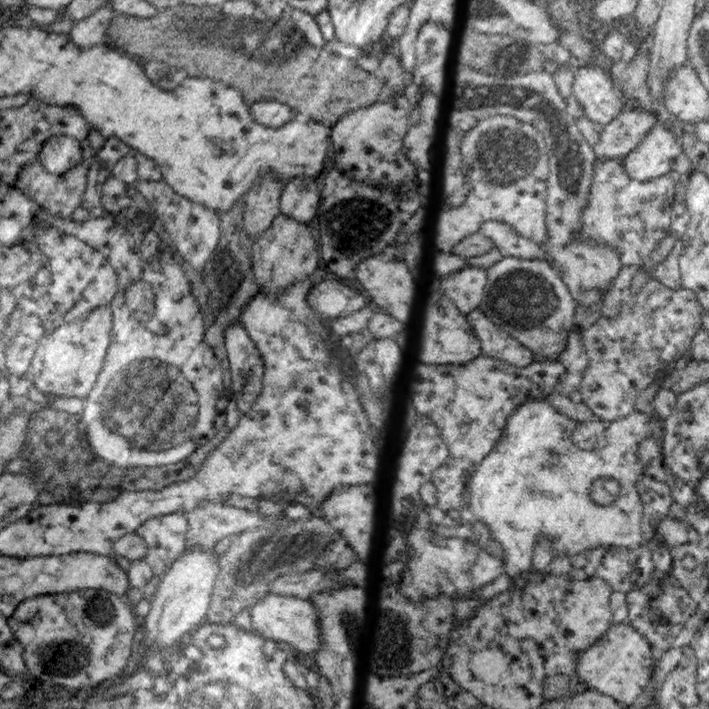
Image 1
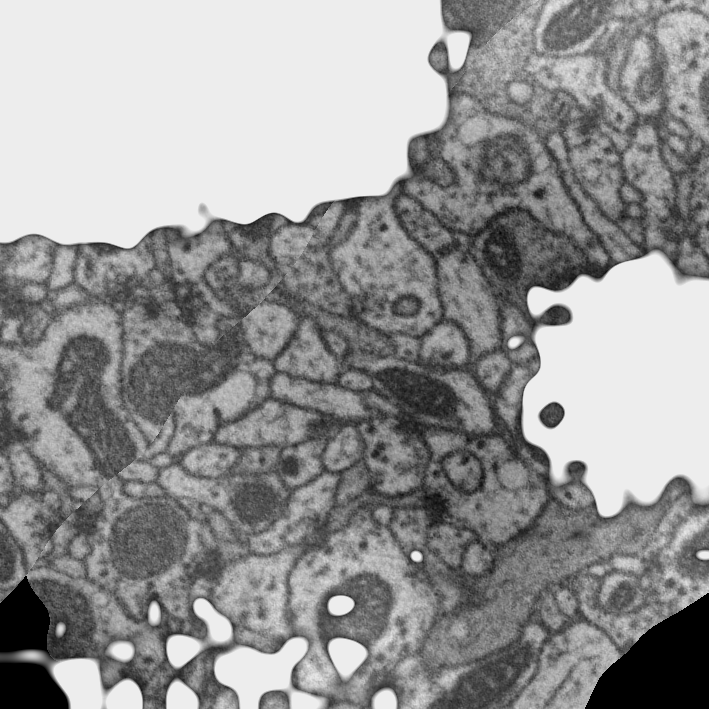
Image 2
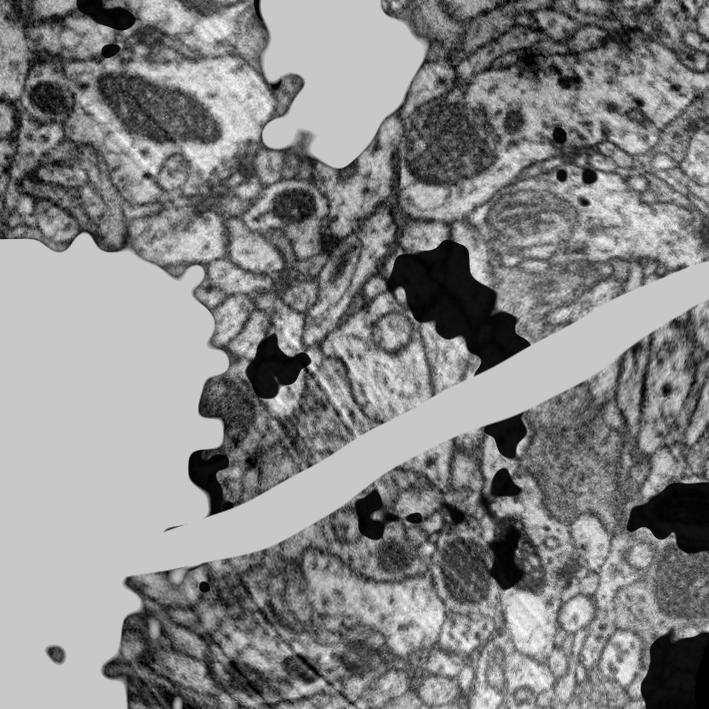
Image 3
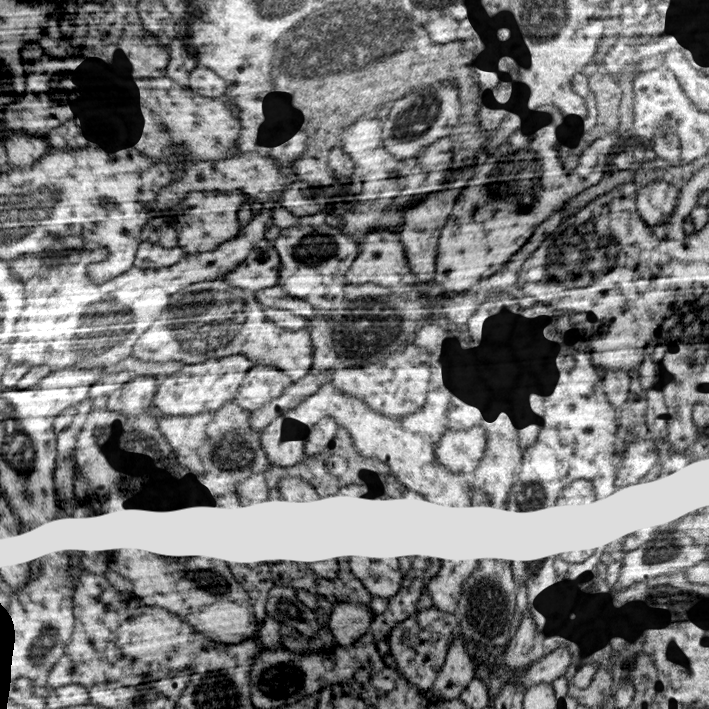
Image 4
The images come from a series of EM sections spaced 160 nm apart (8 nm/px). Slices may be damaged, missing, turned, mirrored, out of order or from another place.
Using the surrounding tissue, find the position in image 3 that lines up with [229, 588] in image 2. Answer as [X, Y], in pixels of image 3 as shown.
[89, 219]

